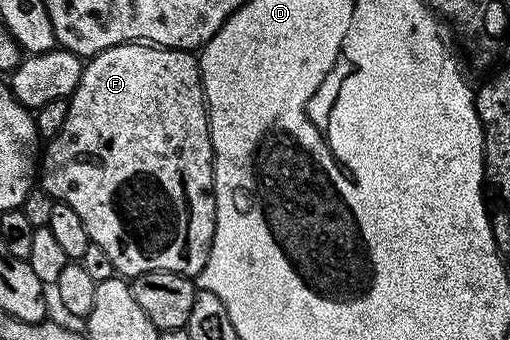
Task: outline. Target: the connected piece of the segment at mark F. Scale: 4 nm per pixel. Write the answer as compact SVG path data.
M138 42L120 44L103 50L84 65L82 77L73 94L68 97L69 109L63 130L44 145L39 160L39 186L55 202L63 202L79 214L89 239L111 258L114 273L125 278L142 276L148 272L178 272L180 276L196 277L209 257L215 234L217 211L213 197L213 147L209 133L209 109L205 107L205 87L201 85L201 65L192 51L184 48L159 48L155 44Z

